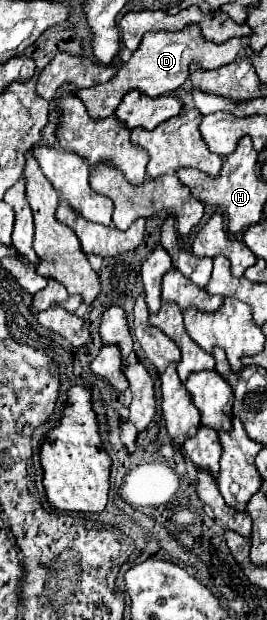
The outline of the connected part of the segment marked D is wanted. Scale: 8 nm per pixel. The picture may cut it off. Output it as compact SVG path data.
M187 25L181 31L155 31L155 33L147 33L141 39L139 49L131 55L131 59L127 63L123 63L119 67L115 77L111 77L107 83L99 83L89 89L77 89L75 95L87 105L91 119L107 119L115 113L121 99L129 91L139 89L143 95L149 95L149 97L167 95L185 83L185 79L189 77L191 63L201 65L201 69L203 67L213 69L213 67L221 65L221 59L225 59L225 55L219 57L217 45L205 41L201 37L199 27L195 27L195 25Z

